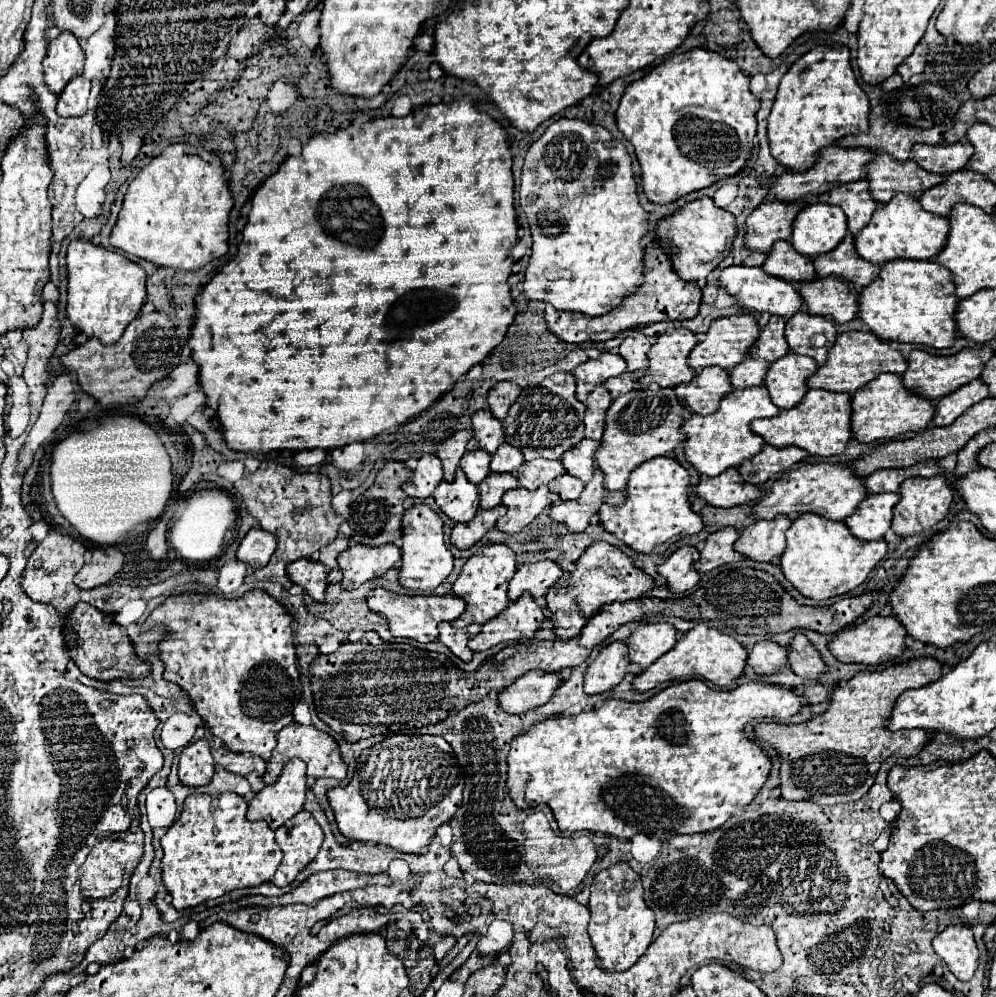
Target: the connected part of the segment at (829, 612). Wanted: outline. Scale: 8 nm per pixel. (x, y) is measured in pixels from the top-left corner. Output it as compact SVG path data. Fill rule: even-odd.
M866 591L856 597L840 599L830 607L798 605L796 599L786 601L786 605L782 605L782 613L778 613L778 617L774 617L766 629L770 629L770 635L786 633L790 629L812 629L818 633L834 635L852 625L868 607L872 607L874 601L878 601L878 597L880 591Z

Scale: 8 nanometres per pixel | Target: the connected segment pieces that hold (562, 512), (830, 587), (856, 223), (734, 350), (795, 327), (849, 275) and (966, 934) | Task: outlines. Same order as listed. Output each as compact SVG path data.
M598 469L590 483L586 483L582 495L574 501L560 501L550 509L550 517L558 523L568 525L570 531L582 531L590 525L590 517L598 513L602 503L622 505L626 493L604 489L604 473Z
M802 513L798 519L794 519L794 523L790 525L790 529L786 531L786 551L780 557L780 567L786 575L786 579L804 595L804 597L812 597L812 599L830 599L836 595L844 595L852 589L856 589L858 585L864 583L864 579L868 577L868 573L876 567L876 563L880 559L884 559L884 555L888 553L888 545L884 539L880 541L862 541L856 539L850 529L846 527L844 521L832 521L826 519L818 513Z
M866 179L844 183L844 185L828 191L828 193L822 193L818 197L818 201L840 207L846 213L848 229L854 235L870 221L870 217L876 209L876 201L868 193L868 181Z
M750 313L716 319L716 321L712 321L704 339L692 349L692 353L688 357L688 365L694 371L702 371L704 367L710 367L710 365L718 365L718 367L730 371L748 357L748 351L754 345L754 341L758 339L758 335L760 335L760 327L756 323L756 317Z
M798 311L786 323L786 339L792 353L808 355L824 365L828 359L828 351L834 347L838 331L832 319L822 315L808 315Z
M846 235L846 241L840 241L834 253L816 257L814 267L816 267L818 277L836 275L848 283L854 283L858 289L866 287L878 275L878 269L880 269L878 265L856 255L852 235Z
M968 925L946 927L934 937L932 947L960 981L968 981L974 975L978 967L978 949Z

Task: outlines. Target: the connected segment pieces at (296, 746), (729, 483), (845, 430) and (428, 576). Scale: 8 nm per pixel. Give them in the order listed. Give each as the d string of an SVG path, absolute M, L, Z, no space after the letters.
M288 725L286 729L278 731L276 737L278 745L274 747L274 753L270 757L270 761L266 763L266 773L264 773L264 783L272 785L276 783L276 779L280 777L284 765L288 763L288 759L302 759L308 765L308 775L310 777L334 777L334 779L344 779L346 777L346 769L348 765L342 761L338 743L334 737L330 737L324 731L318 731L314 725Z
M726 469L716 477L702 477L702 481L694 491L714 507L744 505L764 495L764 489L746 483L738 473L738 469Z
M808 389L806 397L792 409L780 411L778 417L752 421L752 431L766 439L766 443L774 447L794 445L806 449L810 455L840 455L848 441L852 439L850 415L852 413L852 395L850 393L832 393L824 389Z
M414 505L402 519L402 569L400 583L408 589L432 591L452 573L452 553L444 543L444 521L428 505Z

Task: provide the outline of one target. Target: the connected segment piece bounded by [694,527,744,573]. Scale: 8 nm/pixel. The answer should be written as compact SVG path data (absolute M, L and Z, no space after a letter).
M724 527L712 535L708 535L706 539L706 545L700 553L700 559L696 561L696 569L698 571L712 571L720 565L726 565L726 563L736 563L740 559L744 559L736 549L734 549L734 543L736 539L740 537L740 533L734 529L734 527Z

